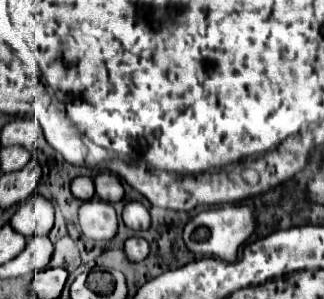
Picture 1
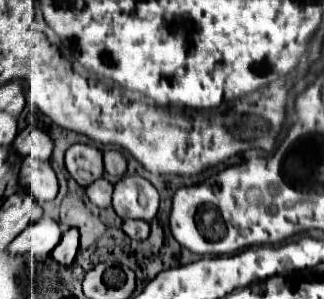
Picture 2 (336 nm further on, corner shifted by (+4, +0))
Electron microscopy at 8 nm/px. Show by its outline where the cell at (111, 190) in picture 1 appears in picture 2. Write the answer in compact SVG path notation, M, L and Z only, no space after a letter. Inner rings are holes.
M108 149L104 151L104 167L112 177L122 177L126 173L126 157L118 149Z

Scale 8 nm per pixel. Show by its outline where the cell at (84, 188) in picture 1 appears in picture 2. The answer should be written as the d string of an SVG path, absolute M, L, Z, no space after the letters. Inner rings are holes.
M76 143L66 151L66 169L82 187L88 187L104 175L102 151L92 145Z

